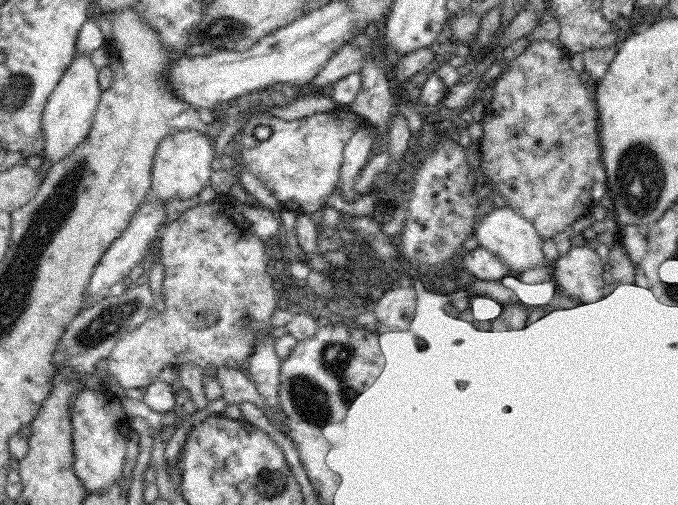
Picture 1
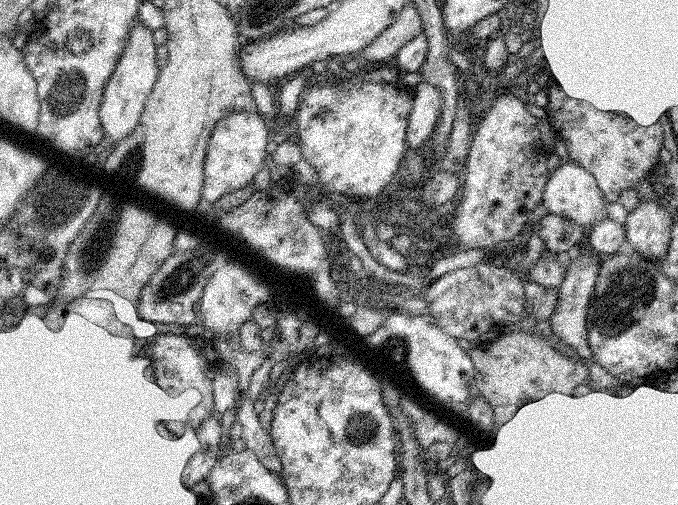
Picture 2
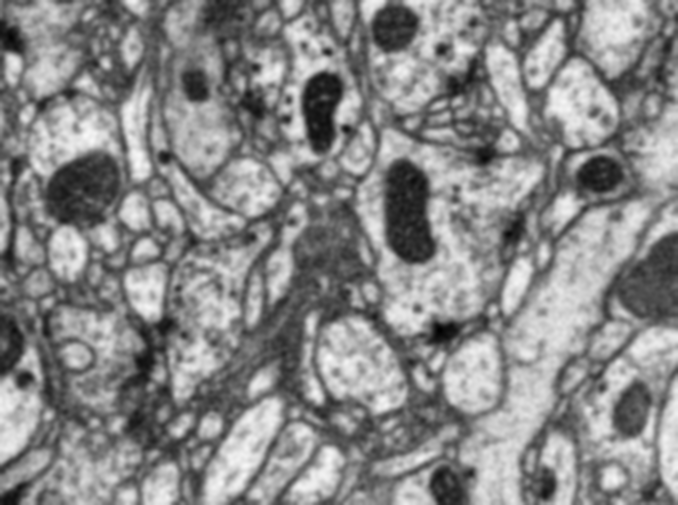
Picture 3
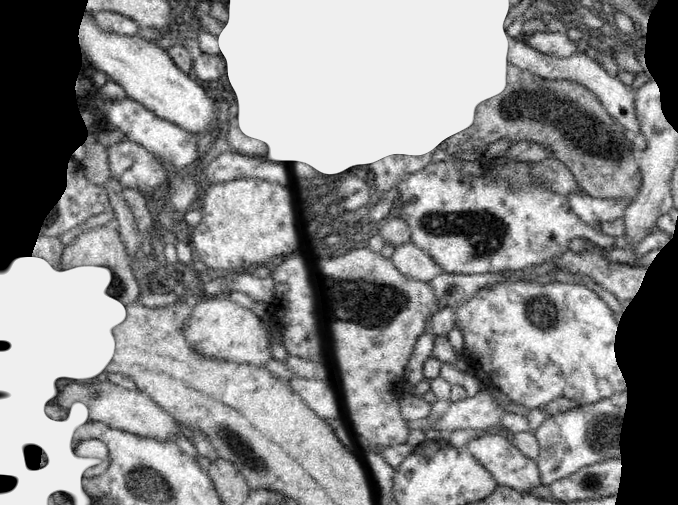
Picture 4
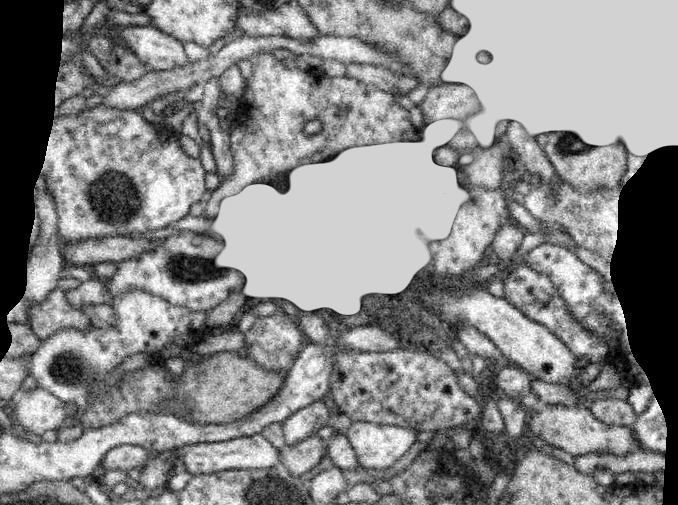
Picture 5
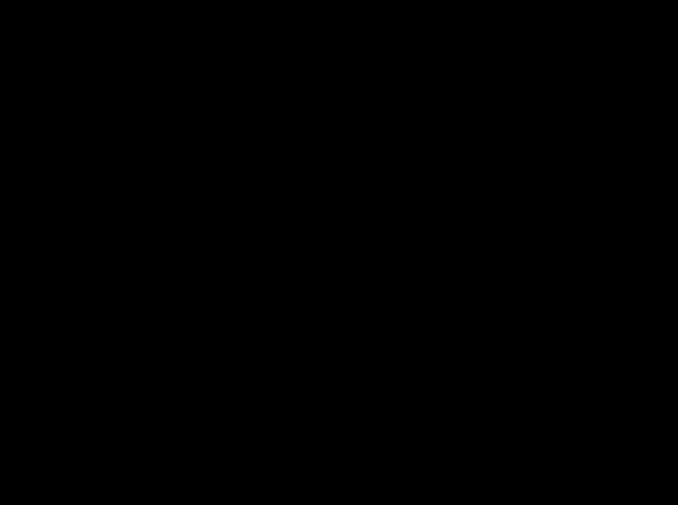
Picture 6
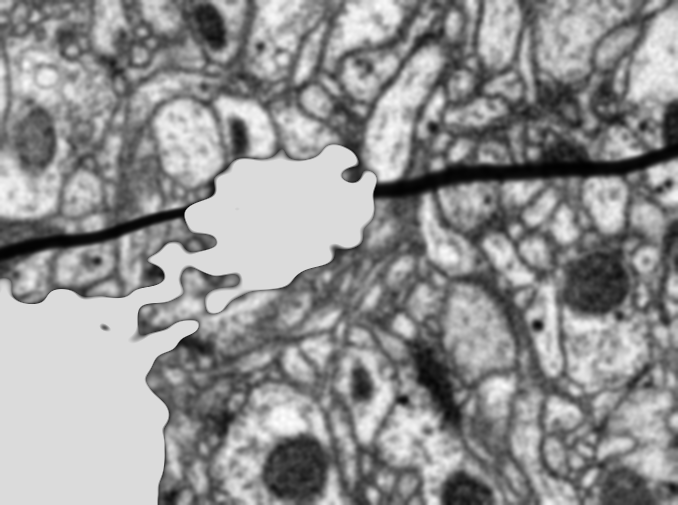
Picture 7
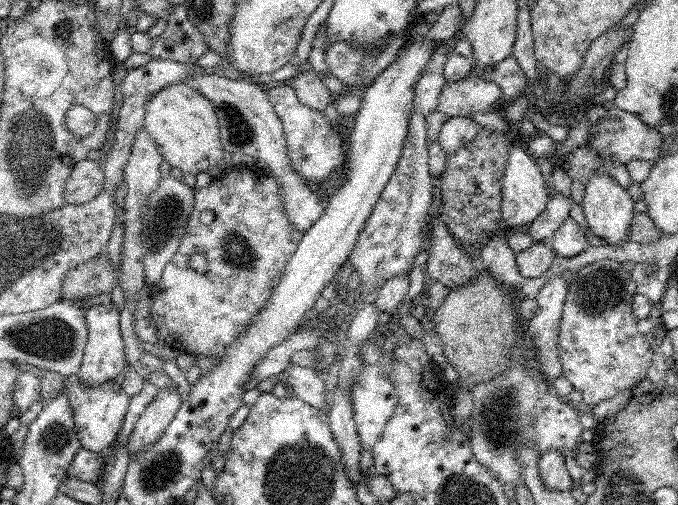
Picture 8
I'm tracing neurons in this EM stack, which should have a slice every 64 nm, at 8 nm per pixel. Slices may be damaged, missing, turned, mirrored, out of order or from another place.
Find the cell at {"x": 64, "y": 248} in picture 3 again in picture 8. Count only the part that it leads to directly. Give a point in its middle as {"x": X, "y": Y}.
{"x": 608, "y": 211}

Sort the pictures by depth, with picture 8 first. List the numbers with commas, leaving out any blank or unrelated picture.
8, 7, 5, 3, 4, 2, 1

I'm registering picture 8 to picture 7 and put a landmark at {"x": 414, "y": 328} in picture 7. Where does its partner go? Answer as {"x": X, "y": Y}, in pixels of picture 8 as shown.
{"x": 416, "y": 340}

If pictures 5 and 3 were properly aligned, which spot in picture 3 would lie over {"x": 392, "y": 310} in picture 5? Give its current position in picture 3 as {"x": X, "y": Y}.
{"x": 282, "y": 306}

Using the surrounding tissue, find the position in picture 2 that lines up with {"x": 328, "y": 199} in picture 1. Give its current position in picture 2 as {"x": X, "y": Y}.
{"x": 388, "y": 179}

